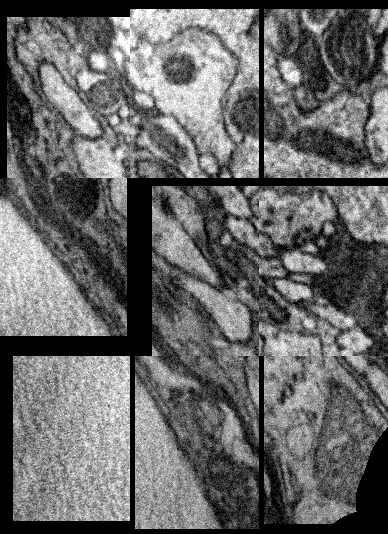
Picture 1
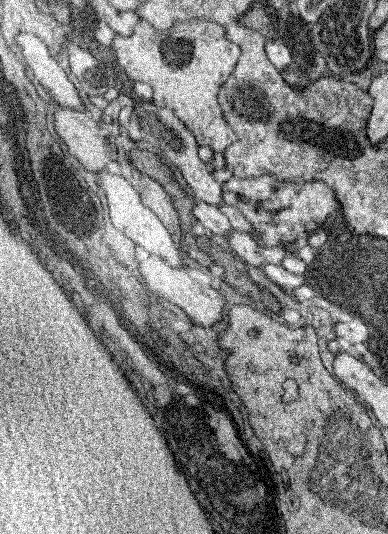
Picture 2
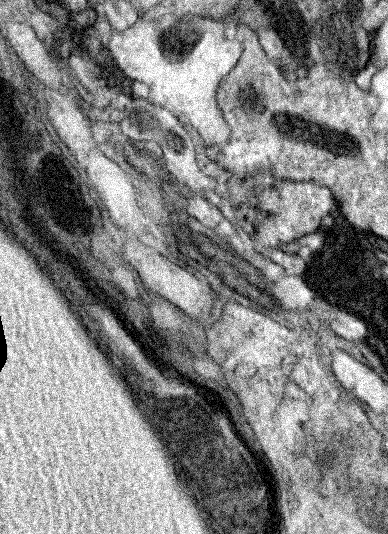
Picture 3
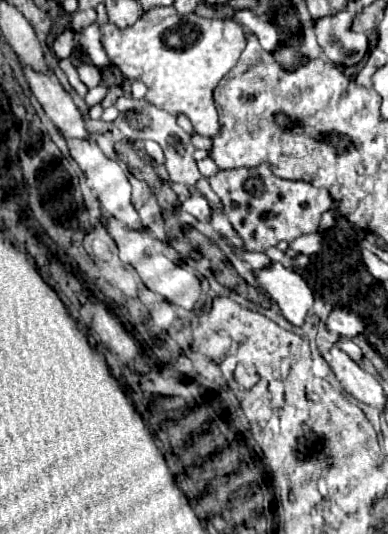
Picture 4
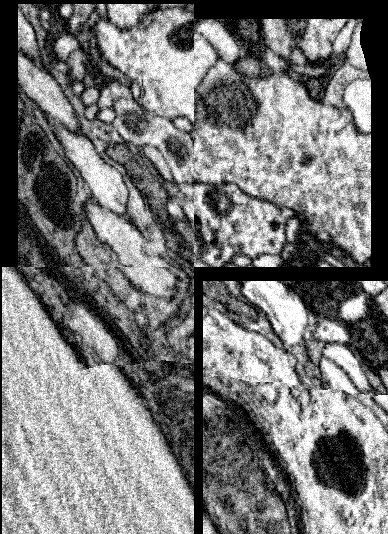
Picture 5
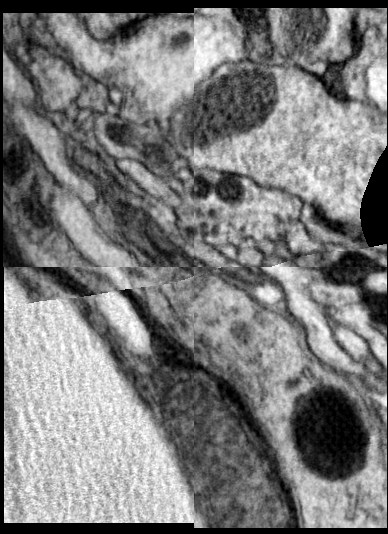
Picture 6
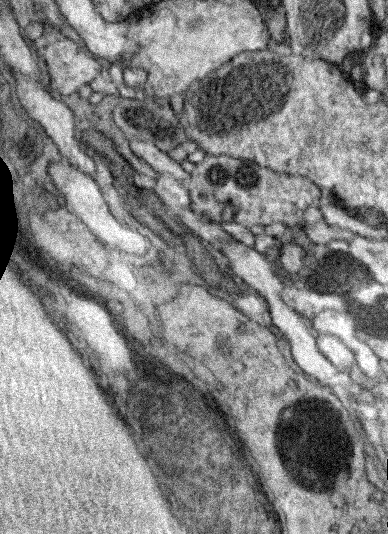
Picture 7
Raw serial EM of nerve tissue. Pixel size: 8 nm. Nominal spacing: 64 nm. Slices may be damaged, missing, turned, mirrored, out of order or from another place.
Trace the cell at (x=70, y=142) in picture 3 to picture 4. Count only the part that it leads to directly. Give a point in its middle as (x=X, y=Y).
(x=59, y=106)

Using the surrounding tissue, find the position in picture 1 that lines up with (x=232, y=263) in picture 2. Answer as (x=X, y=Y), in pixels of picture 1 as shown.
(x=254, y=270)

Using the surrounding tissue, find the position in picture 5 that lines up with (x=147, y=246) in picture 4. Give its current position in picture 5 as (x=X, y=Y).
(x=149, y=251)

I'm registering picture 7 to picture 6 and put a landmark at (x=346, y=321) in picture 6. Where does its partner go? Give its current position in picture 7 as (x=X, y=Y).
(x=331, y=332)

